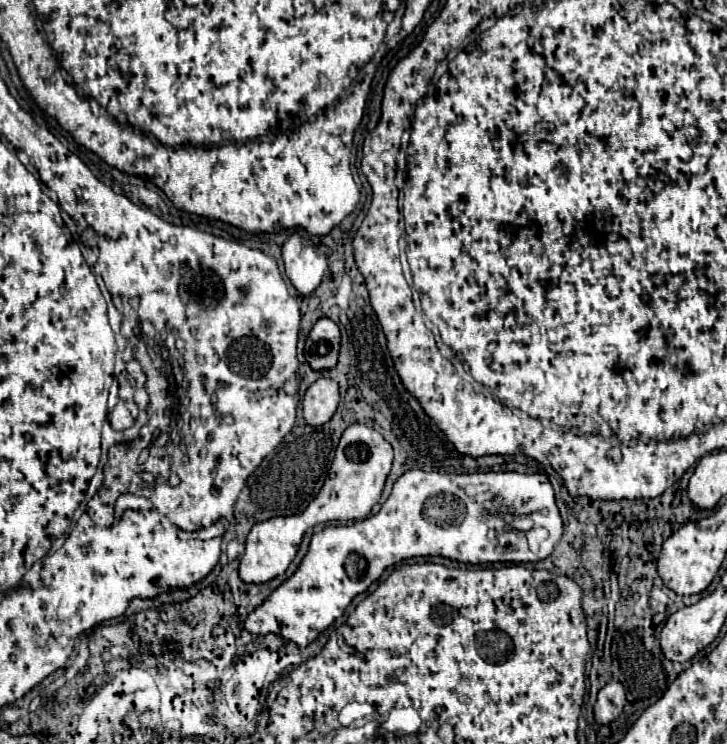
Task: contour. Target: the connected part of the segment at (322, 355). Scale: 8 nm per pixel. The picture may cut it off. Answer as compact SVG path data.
M320 318L310 330L304 346L304 358L312 370L330 370L336 366L340 348L340 330L330 318Z

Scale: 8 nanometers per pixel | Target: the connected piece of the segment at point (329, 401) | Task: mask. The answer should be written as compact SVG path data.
M318 378L302 398L304 420L310 426L326 424L338 406L338 384L332 378Z

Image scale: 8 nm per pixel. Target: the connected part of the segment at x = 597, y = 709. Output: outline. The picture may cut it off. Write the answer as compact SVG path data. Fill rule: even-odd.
M610 682L598 692L598 700L594 704L594 718L598 724L614 722L626 704L624 686L620 682Z

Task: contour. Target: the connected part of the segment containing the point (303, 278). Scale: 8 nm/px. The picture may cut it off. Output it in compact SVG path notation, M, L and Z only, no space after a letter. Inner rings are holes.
M296 232L282 244L282 258L288 280L304 296L318 288L328 268L326 256Z

